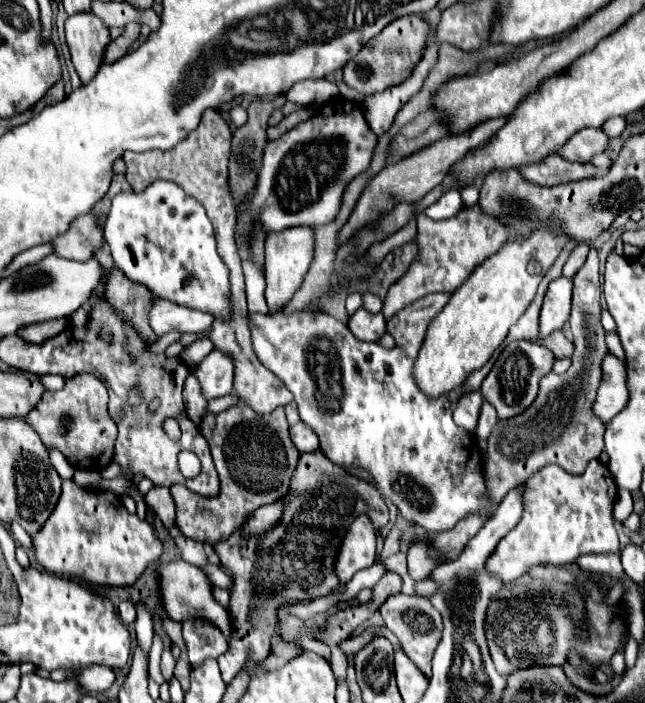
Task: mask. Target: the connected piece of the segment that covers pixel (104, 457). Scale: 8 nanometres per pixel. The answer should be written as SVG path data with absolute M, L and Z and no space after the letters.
M78 373L70 377L60 391L46 391L26 419L36 429L42 443L58 449L74 467L102 471L113 460L118 431L108 413L108 391L92 373Z

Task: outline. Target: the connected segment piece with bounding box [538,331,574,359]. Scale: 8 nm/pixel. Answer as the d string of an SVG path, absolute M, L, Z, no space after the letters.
M556 331L556 333L552 333L550 337L546 337L544 341L542 339L538 339L540 343L544 343L546 347L550 345L552 347L552 351L554 351L554 355L556 355L556 359L560 359L560 357L570 357L572 355L572 349L574 349L574 345L564 337L564 333L562 331Z

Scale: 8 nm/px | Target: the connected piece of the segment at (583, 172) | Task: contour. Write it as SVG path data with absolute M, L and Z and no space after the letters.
M544 157L542 161L522 167L520 173L524 179L538 183L538 185L560 185L560 183L570 183L570 181L580 181L580 179L590 179L598 175L598 169L590 163L574 163L574 161L564 161L564 157Z

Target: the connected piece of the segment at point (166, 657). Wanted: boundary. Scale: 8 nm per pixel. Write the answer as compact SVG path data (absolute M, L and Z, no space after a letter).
M168 647L168 649L164 649L164 653L162 653L162 675L164 675L166 681L172 679L174 667L176 667L176 659L172 657L172 651L170 651L170 647Z

